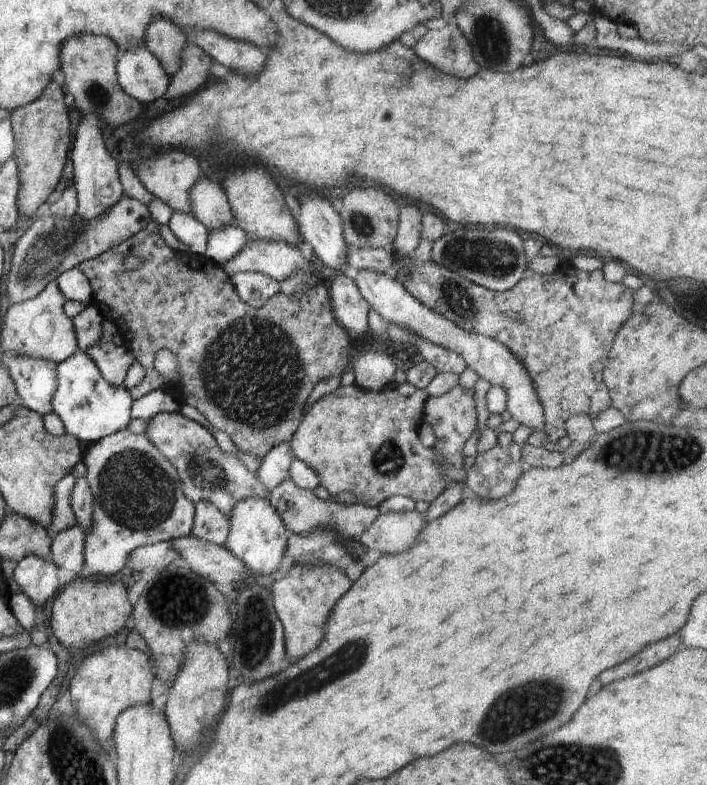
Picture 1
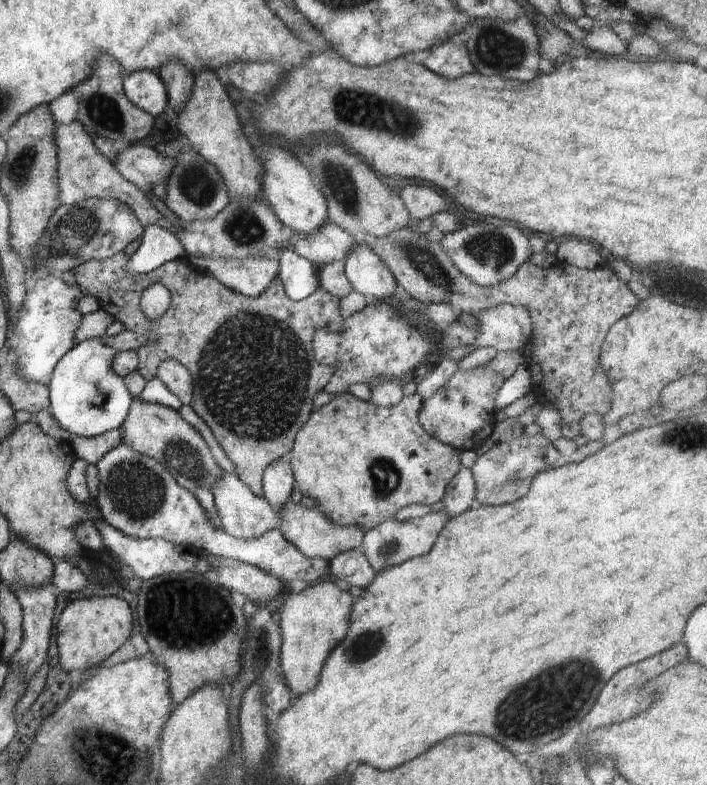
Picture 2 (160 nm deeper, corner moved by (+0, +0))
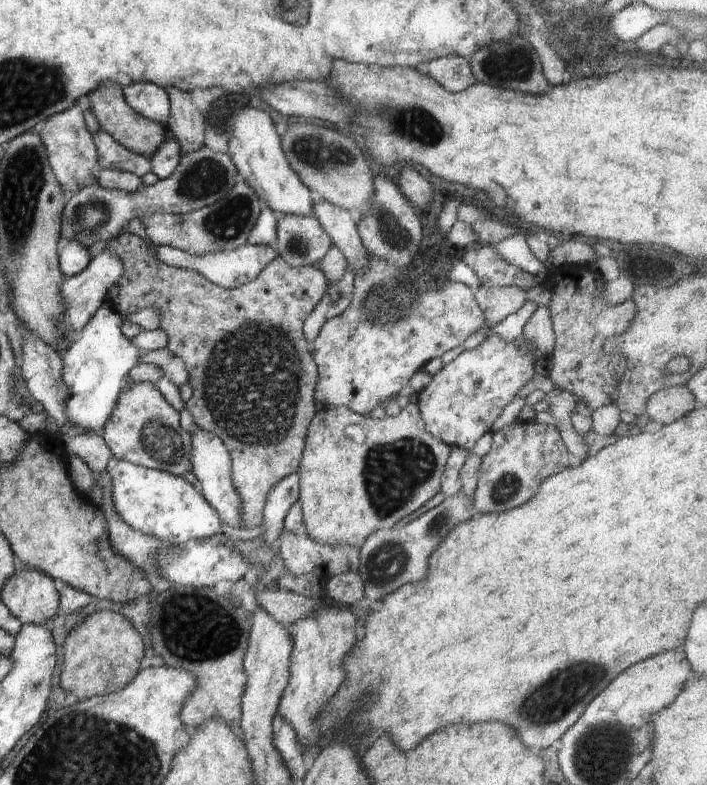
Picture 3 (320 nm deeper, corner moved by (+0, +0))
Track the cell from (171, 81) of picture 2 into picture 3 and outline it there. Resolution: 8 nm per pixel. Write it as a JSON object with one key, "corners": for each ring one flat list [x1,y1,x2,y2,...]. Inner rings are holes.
{"corners":[[168,89,171,113,164,126,179,144,180,154,189,155,200,150,204,144,204,113,193,103,190,93]]}

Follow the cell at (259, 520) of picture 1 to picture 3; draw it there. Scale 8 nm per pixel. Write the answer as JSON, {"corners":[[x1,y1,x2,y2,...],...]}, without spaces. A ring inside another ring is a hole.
{"corners":[[198,429,191,436,190,473,194,474,201,486,201,493,214,510,221,522,233,527,241,527,241,500,231,481,231,460,228,449,215,434]]}

